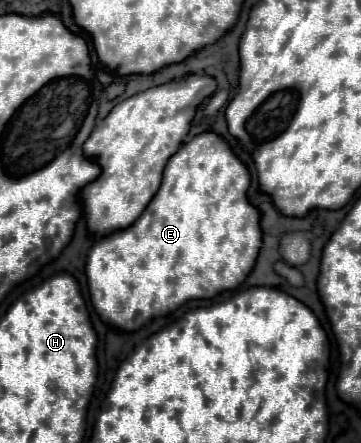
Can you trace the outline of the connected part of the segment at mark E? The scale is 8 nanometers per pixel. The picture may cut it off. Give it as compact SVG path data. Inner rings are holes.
M214 132L194 136L166 164L162 186L146 206L136 224L100 238L86 262L90 300L98 316L124 332L134 332L146 322L168 316L184 302L214 298L228 288L236 288L250 274L262 246L260 214L248 202L246 190L250 174L232 154L230 146Z

